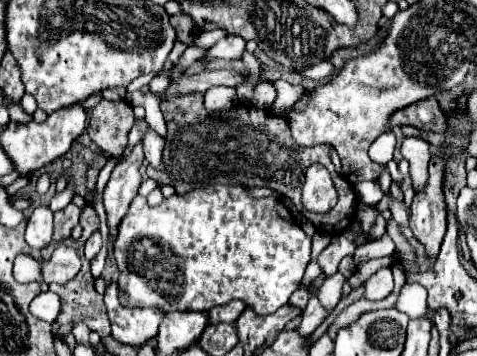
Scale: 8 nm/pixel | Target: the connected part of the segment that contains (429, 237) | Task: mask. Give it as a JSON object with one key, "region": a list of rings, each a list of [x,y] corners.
{"region":[[[432,158],[426,190],[414,196],[410,208],[410,230],[414,238],[424,244],[428,258],[438,254],[446,232],[446,200],[442,192],[444,164],[446,162],[442,158]]]}

